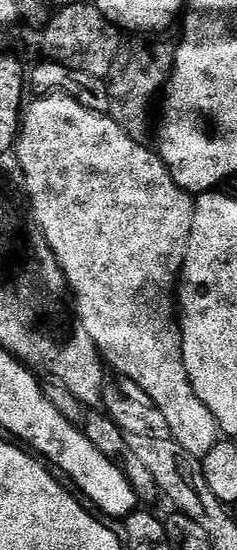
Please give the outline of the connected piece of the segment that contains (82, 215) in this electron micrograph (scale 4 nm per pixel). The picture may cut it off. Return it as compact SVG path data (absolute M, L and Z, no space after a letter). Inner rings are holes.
M64 94L43 95L33 101L35 103L31 107L29 104L25 108L20 119L20 130L16 140L18 164L26 179L28 206L34 220L38 222L38 228L45 233L48 245L52 249L52 253L56 253L62 271L70 283L72 306L78 321L88 333L88 337L92 337L99 352L111 351L110 359L114 362L115 369L119 371L117 374L123 379L136 381L136 385L140 385L144 389L144 393L148 393L148 397L152 397L152 401L158 406L160 413L164 413L164 421L168 425L170 436L180 445L184 445L184 449L188 449L188 453L199 457L204 456L208 453L208 449L212 449L220 441L220 432L216 417L212 417L208 405L204 405L204 401L200 401L200 397L196 397L196 389L192 389L192 381L188 377L188 369L184 365L182 329L179 316L176 314L175 295L176 288L180 283L182 266L186 264L188 241L192 233L194 199L191 192L182 191L180 185L176 185L176 181L172 181L168 169L162 163L162 158L151 148L149 151L149 146L132 141L132 137L128 133L124 133L124 129L120 129L120 125L116 125L116 121L110 118L109 114L86 109L72 97Z

